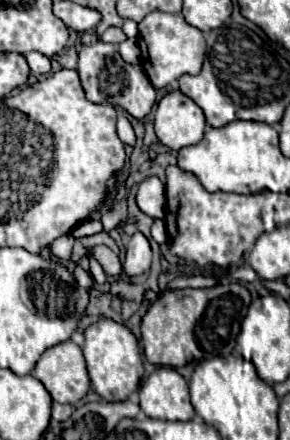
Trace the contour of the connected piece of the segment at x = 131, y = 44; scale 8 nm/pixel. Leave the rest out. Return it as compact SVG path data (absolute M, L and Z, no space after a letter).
M126 39L120 43L120 55L122 59L126 59L126 63L138 63L140 55L138 55L138 43L136 39Z

